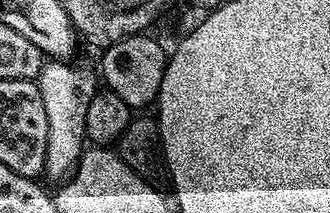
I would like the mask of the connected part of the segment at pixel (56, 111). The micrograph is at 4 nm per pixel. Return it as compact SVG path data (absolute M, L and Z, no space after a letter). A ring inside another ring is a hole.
M49 59L40 69L38 83L42 94L42 106L46 106L46 154L44 155L44 176L47 179L63 182L71 176L80 154L86 147L84 127L86 110L96 96L97 77L79 68L76 62Z

